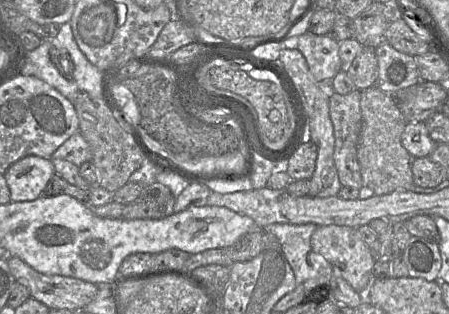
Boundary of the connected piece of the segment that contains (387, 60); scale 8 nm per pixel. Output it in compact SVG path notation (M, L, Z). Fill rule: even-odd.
M387 41L375 51L378 61L376 86L383 92L395 94L421 81L414 56L396 50Z

